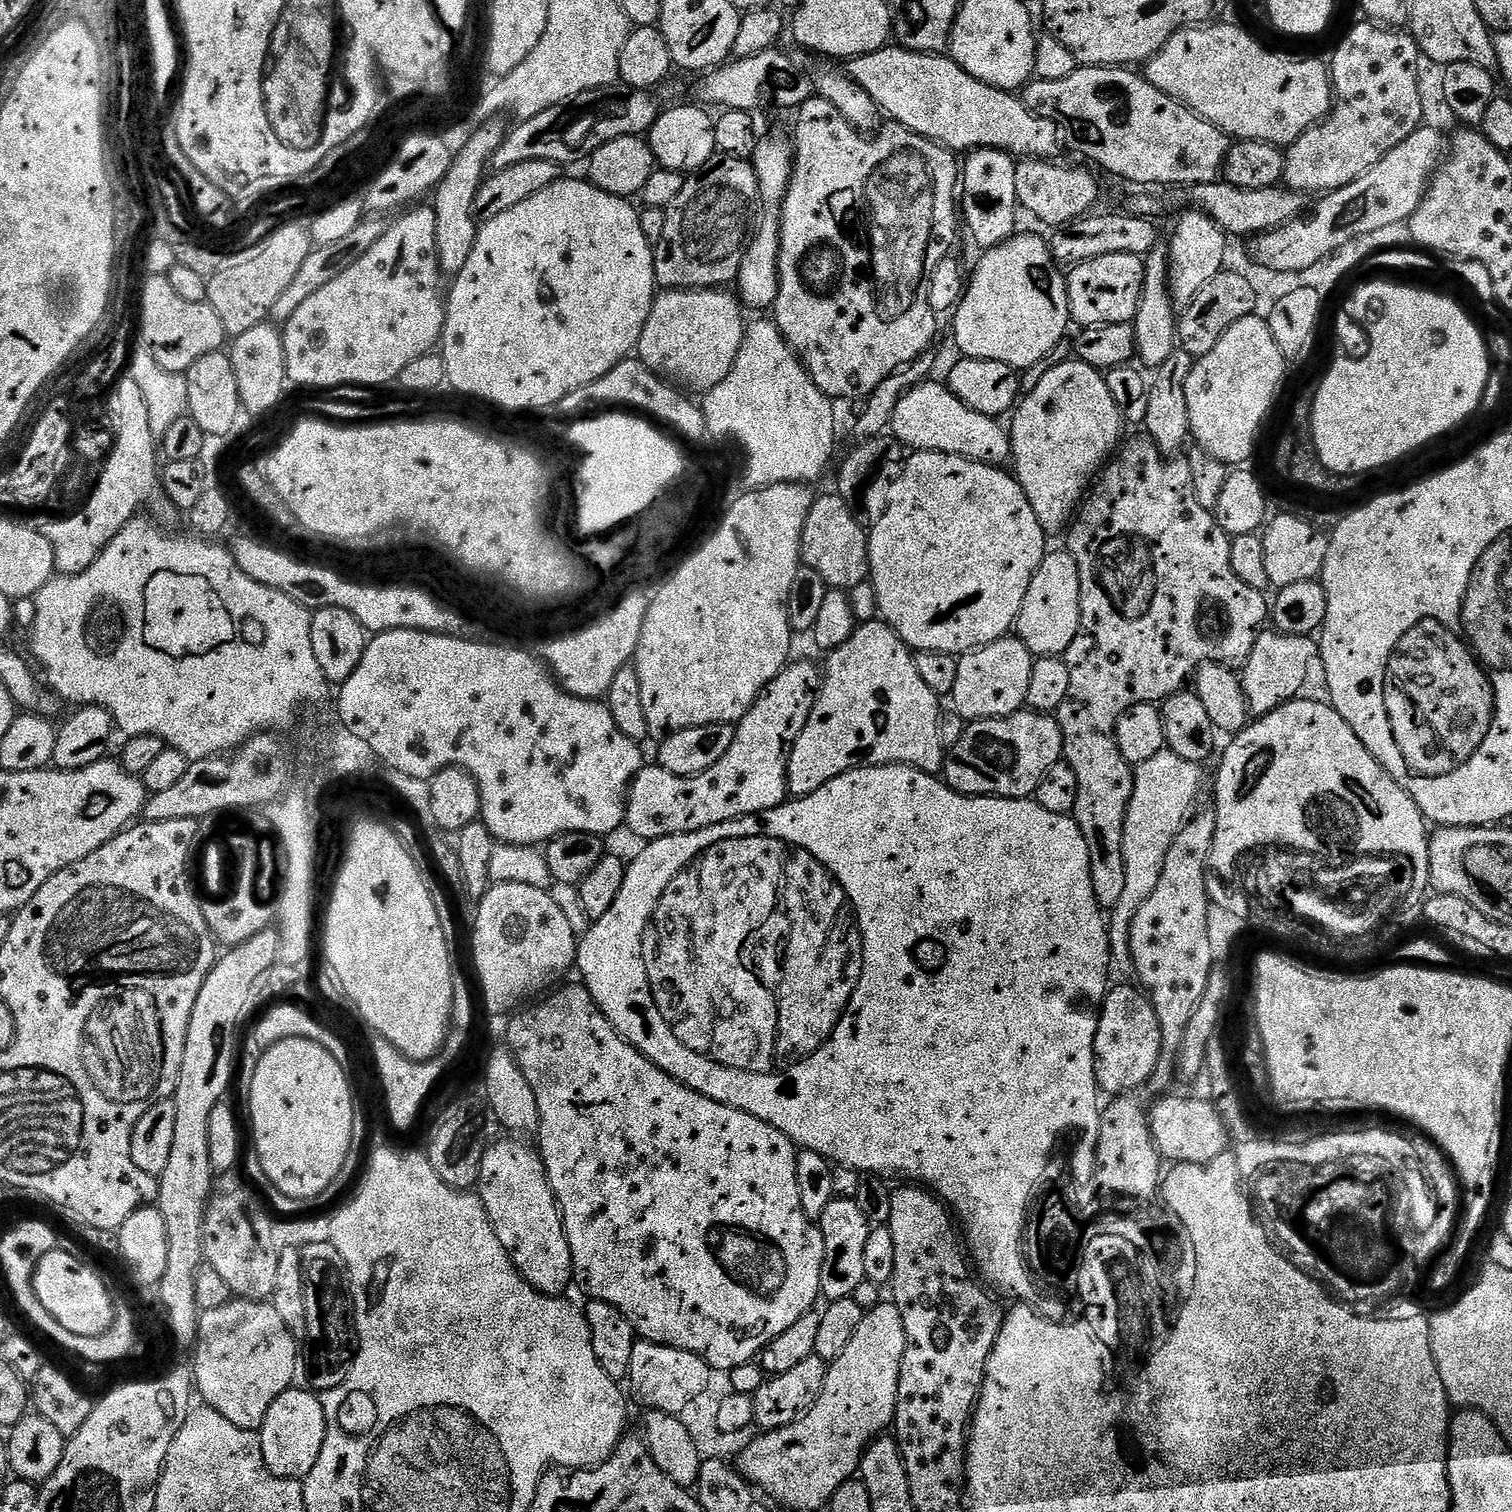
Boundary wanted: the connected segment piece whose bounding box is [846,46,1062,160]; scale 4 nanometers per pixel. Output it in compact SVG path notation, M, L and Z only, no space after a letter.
M885 46L847 61L846 71L874 98L889 121L906 126L914 134L925 136L953 153L990 148L1029 160L1059 157L1056 155L1060 152L1062 132L1054 121L1034 114L1019 95L970 78L947 55Z

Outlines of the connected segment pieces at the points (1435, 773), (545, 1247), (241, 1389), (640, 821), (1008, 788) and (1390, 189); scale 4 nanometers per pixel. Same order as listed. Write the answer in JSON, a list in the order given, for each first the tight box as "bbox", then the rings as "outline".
[{"bbox":[1380,596,1500,791],"outline":[[[1460,596],[1460,604],[1452,600],[1452,616],[1412,620],[1384,660],[1380,700],[1384,700],[1384,720],[1388,720],[1392,744],[1404,760],[1404,776],[1394,777],[1394,782],[1406,791],[1411,790],[1412,780],[1448,780],[1460,768],[1468,768],[1480,756],[1480,748],[1488,744],[1496,716],[1500,716],[1500,688],[1496,688],[1500,672],[1484,660],[1484,652],[1464,620],[1464,608],[1468,608],[1468,596]]]},{"bbox":[478,1139,573,1296],"outline":[[[519,1139],[500,1140],[489,1143],[484,1151],[484,1157],[480,1163],[480,1179],[478,1181],[478,1195],[484,1203],[486,1214],[494,1226],[494,1234],[498,1234],[498,1242],[510,1254],[518,1274],[547,1296],[564,1296],[567,1293],[568,1283],[573,1283],[572,1255],[570,1254],[570,1242],[564,1233],[564,1218],[555,1193],[548,1181],[548,1175],[544,1169],[544,1159],[535,1147],[528,1144],[519,1144]]]},{"bbox":[194,1298,298,1433],"outline":[[[233,1298],[218,1310],[200,1313],[200,1330],[194,1345],[196,1368],[194,1367],[194,1388],[207,1407],[212,1408],[222,1418],[234,1422],[247,1432],[259,1433],[266,1410],[283,1392],[293,1387],[296,1376],[296,1348],[298,1342],[290,1334],[286,1322],[274,1310],[270,1302],[262,1300],[241,1300]]]},{"bbox":[627,660,822,842],"outline":[[[808,660],[789,663],[773,680],[765,686],[754,706],[735,725],[734,742],[730,742],[730,750],[710,770],[697,776],[679,776],[670,774],[670,770],[659,766],[645,766],[632,779],[628,790],[627,831],[641,836],[641,841],[651,842],[667,836],[677,836],[683,832],[697,832],[727,820],[737,820],[743,816],[757,816],[771,808],[783,804],[789,795],[788,759],[792,753],[794,742],[798,742],[798,734],[806,726],[810,714],[816,705],[816,697],[822,683],[822,672]]]},{"bbox":[942,710,1064,800],"outline":[[[1021,710],[1002,718],[971,721],[945,759],[942,776],[955,792],[961,792],[963,796],[1001,796],[1023,800],[1035,793],[1038,782],[1042,782],[1042,774],[1046,774],[1046,770],[1058,763],[1063,755],[1064,739],[1055,715]]]},{"bbox":[1251,127,1446,272],"outline":[[[1428,127],[1416,128],[1406,142],[1394,146],[1378,166],[1370,166],[1370,170],[1350,182],[1350,186],[1327,193],[1309,220],[1297,218],[1273,232],[1261,232],[1251,241],[1252,255],[1259,264],[1275,272],[1305,272],[1342,246],[1354,242],[1354,238],[1362,238],[1362,234],[1411,220],[1446,155],[1446,136]]]}]

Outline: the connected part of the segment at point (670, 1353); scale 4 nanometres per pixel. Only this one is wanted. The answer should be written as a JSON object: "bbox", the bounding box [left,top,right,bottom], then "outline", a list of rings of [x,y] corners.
{"bbox":[627,1339,714,1416],"outline":[[[637,1339],[634,1354],[630,1354],[627,1383],[632,1384],[637,1398],[645,1404],[645,1409],[675,1416],[678,1410],[684,1409],[697,1393],[705,1389],[713,1374],[714,1369],[705,1360],[698,1358],[698,1354]]]}

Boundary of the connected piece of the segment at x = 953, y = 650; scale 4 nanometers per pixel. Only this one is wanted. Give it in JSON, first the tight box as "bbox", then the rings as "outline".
{"bbox":[868,452,1046,658],"outline":[[[912,452],[909,457],[900,477],[893,482],[892,489],[888,492],[888,505],[885,506],[884,513],[868,532],[868,575],[878,594],[879,619],[891,626],[904,644],[916,652],[941,652],[959,658],[966,652],[973,652],[974,649],[992,644],[995,640],[1004,639],[1015,629],[1022,602],[1026,598],[1026,590],[1030,590],[1030,578],[1034,578],[1046,555],[1046,537],[1030,507],[1030,498],[1026,498],[1022,486],[1011,471],[941,452]]]}

